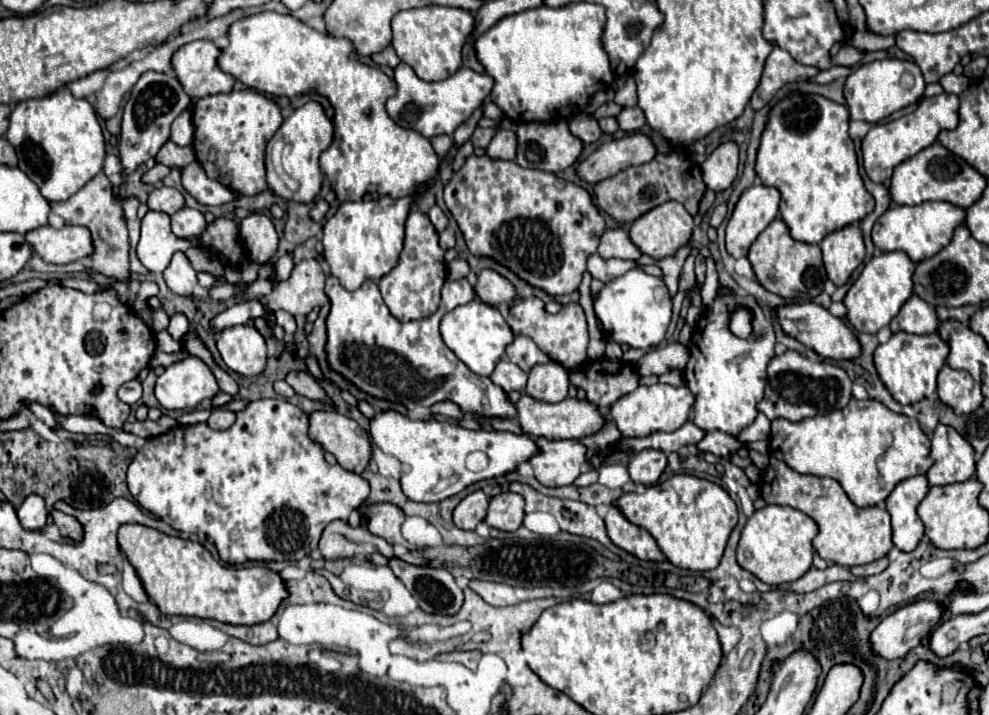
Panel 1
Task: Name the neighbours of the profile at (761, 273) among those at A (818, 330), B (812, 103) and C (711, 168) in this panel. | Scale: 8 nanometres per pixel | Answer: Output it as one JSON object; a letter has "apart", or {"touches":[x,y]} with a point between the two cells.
{"A":{"touches":[801,301]},"B":{"touches":[792,236]},"C":"apart"}

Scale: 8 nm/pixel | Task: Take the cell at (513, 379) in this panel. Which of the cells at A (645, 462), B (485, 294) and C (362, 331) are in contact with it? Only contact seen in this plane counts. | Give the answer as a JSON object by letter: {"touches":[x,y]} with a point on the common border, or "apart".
{"A":"apart","B":"apart","C":{"touches":[497,385]}}

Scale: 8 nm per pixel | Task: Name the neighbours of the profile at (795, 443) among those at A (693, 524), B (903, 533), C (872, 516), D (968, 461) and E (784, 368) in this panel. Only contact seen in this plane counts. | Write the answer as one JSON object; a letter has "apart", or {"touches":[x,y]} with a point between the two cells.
{"A":"apart","B":{"touches":[898,483]},"C":{"touches":[836,481]},"D":{"touches":[930,455]},"E":{"touches":[813,415]}}

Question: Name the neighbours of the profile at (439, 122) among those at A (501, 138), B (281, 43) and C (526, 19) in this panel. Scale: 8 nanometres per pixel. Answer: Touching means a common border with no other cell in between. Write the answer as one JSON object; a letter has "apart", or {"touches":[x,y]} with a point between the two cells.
{"A":"apart","B":{"touches":[394,120]},"C":{"touches":[493,83]}}

